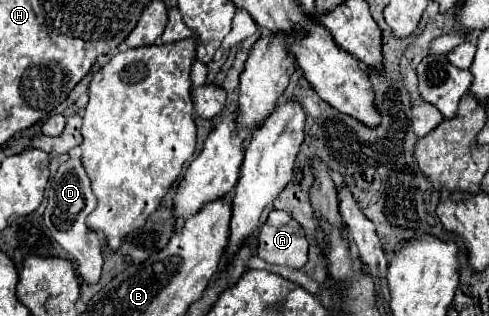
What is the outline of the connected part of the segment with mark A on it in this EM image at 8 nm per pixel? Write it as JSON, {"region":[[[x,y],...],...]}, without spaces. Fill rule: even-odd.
{"region":[[[269,211],[267,221],[259,229],[257,255],[271,265],[287,265],[291,269],[301,269],[307,263],[307,239],[301,225],[285,211]]]}

